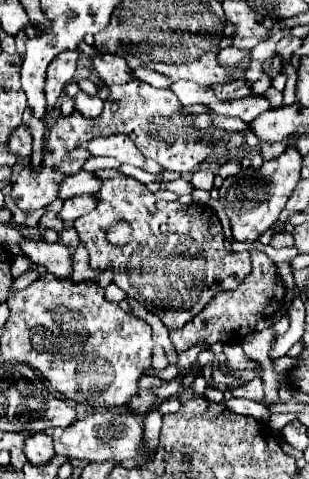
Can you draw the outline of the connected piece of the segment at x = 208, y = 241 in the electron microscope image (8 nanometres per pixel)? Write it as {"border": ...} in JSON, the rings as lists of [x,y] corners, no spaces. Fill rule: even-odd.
{"border":[[[97,170],[95,178],[101,180],[101,188],[95,192],[97,198],[97,206],[93,212],[81,216],[79,220],[75,220],[75,230],[79,234],[81,246],[87,248],[89,252],[89,262],[93,270],[111,270],[115,276],[115,282],[125,282],[129,278],[133,278],[133,274],[137,272],[137,276],[141,276],[143,272],[153,272],[153,280],[157,278],[157,282],[151,284],[141,284],[133,286],[133,292],[137,294],[137,300],[147,306],[147,310],[151,310],[153,314],[157,314],[161,318],[161,322],[167,328],[181,328],[185,326],[193,316],[197,316],[207,302],[225,290],[233,290],[237,288],[243,278],[251,272],[251,258],[249,252],[239,252],[239,254],[229,254],[223,248],[223,230],[221,230],[221,222],[217,218],[217,214],[213,212],[213,208],[205,206],[205,204],[181,204],[181,202],[165,202],[159,200],[153,192],[149,192],[149,188],[135,180],[129,178],[125,174],[121,174],[119,170]],[[111,220],[129,220],[129,222],[137,222],[137,234],[133,234],[131,244],[127,246],[113,246],[105,240],[105,232],[103,228],[111,224]],[[133,260],[143,260],[141,266],[131,266]]]}

